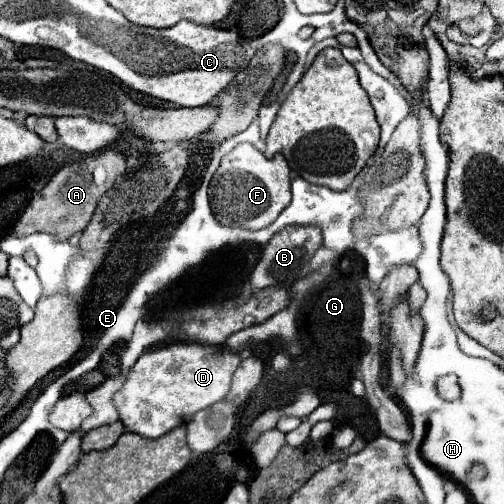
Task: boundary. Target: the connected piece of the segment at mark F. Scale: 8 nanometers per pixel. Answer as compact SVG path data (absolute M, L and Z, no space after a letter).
M238 144L222 158L212 176L208 196L210 208L220 224L246 230L266 228L290 204L290 168L280 154L266 158L252 144Z

